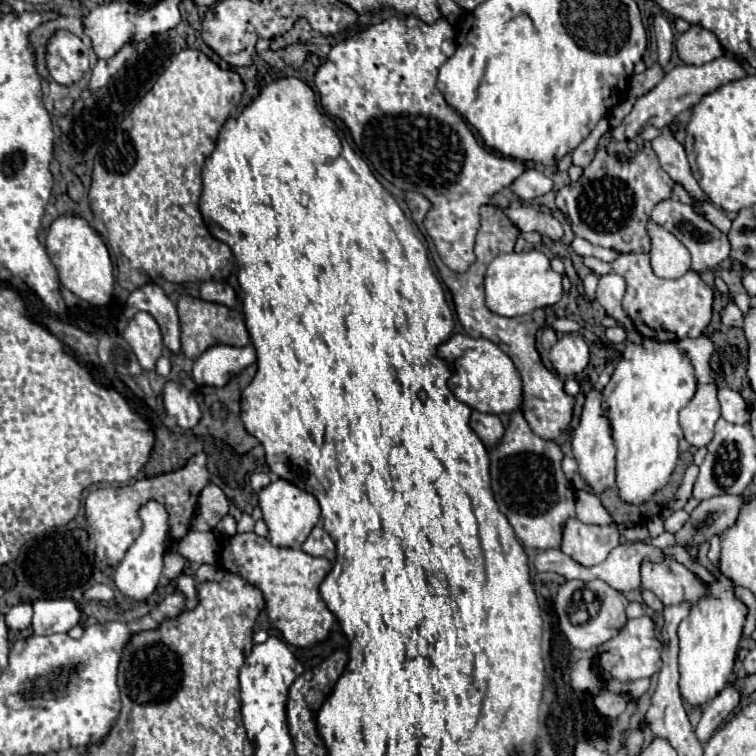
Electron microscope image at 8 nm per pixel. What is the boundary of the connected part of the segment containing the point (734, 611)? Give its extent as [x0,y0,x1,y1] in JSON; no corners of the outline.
[678,569,748,707]

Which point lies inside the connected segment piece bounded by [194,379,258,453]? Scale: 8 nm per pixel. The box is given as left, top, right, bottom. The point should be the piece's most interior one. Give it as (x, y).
(220, 409)

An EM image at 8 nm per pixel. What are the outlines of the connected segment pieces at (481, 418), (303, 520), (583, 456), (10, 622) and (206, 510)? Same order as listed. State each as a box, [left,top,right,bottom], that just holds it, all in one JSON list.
[[470,411,504,447],[258,479,320,549],[572,389,616,495],[4,603,32,631],[190,483,228,531]]

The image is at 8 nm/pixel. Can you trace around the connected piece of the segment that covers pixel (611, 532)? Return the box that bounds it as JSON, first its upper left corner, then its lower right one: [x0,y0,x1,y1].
[560,519,620,567]

